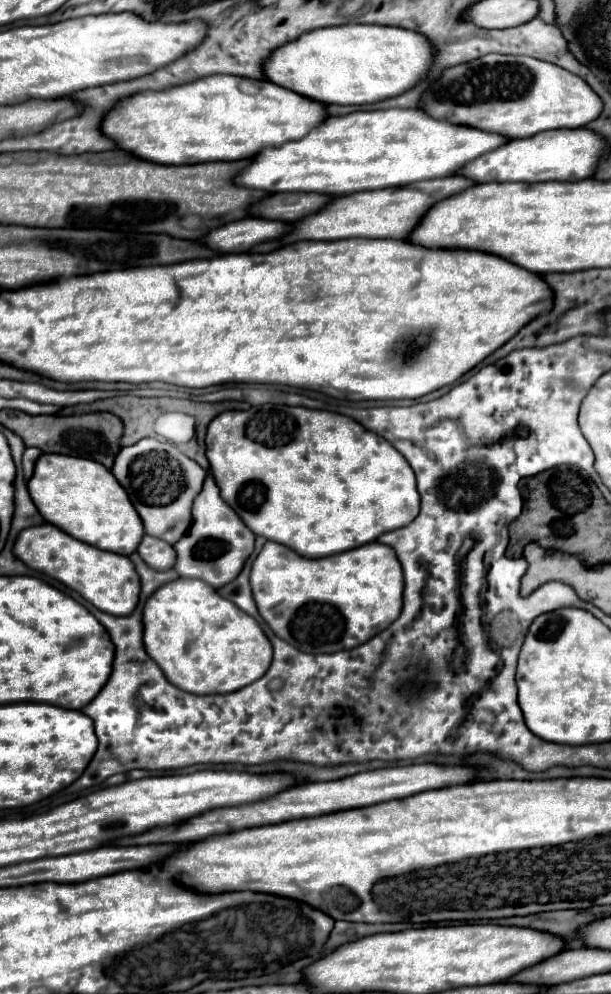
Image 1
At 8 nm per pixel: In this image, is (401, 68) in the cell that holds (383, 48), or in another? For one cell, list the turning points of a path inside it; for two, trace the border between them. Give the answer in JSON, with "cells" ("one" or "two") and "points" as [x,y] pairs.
{"cells":"one","points":[[386,64]]}

